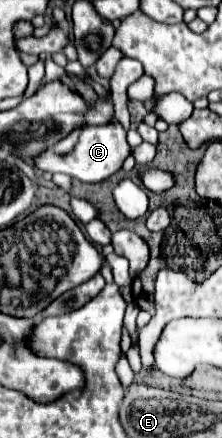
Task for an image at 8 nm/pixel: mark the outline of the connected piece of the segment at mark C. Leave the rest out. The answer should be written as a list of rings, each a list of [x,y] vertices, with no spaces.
[[[117,119],[111,121],[111,125],[85,125],[81,129],[81,137],[79,137],[77,145],[73,147],[73,151],[69,151],[67,155],[57,155],[53,149],[45,149],[43,153],[37,153],[33,157],[33,163],[41,171],[65,173],[83,183],[99,183],[99,181],[105,181],[107,177],[111,177],[113,173],[117,173],[121,169],[123,161],[129,157],[131,147],[125,137],[127,137],[127,131],[121,127],[121,123]]]

